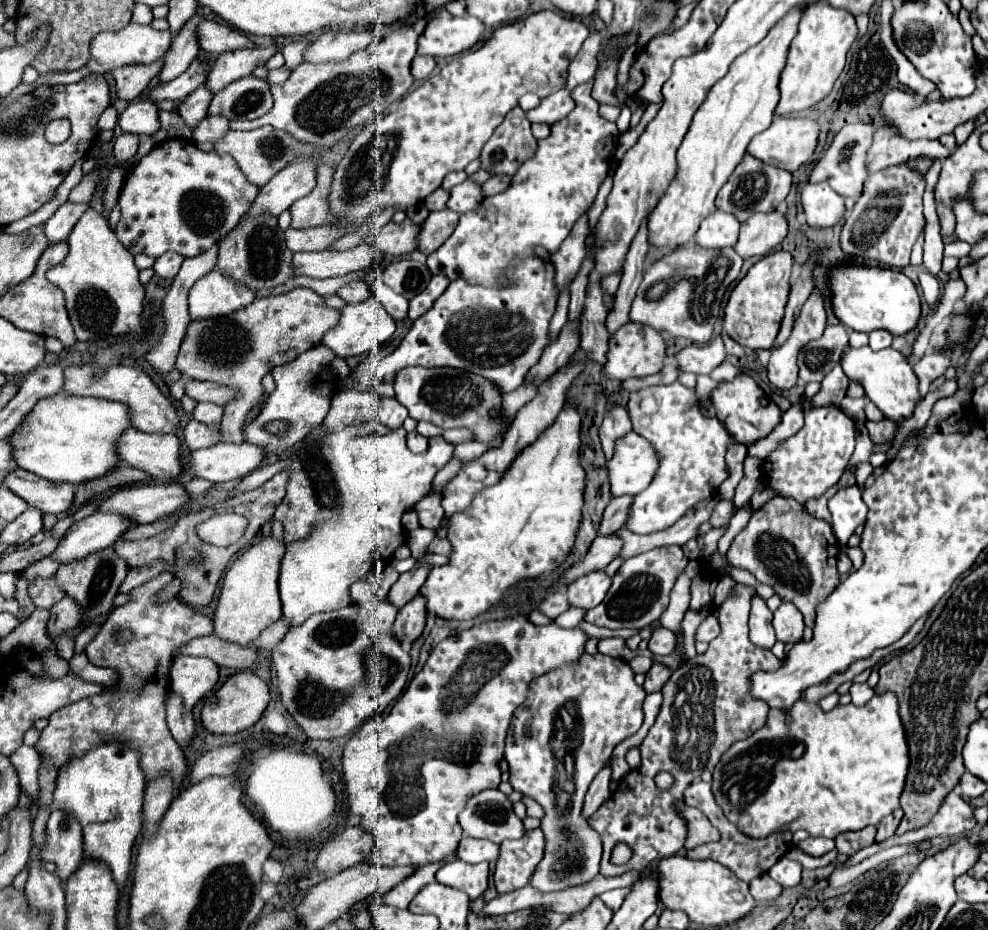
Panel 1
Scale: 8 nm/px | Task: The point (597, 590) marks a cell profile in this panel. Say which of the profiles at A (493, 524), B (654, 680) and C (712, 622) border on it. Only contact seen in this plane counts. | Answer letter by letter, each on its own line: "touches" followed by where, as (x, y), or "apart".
A: apart
B: apart
C: apart

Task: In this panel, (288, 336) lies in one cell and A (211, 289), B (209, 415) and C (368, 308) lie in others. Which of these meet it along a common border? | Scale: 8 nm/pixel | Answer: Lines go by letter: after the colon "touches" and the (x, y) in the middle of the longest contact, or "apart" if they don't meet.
A: touches (228, 313)
B: touches (221, 418)
C: touches (331, 328)

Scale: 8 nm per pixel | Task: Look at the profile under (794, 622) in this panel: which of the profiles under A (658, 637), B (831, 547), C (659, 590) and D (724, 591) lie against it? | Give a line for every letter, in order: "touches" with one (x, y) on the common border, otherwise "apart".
A: apart
B: touches (798, 610)
C: apart
D: apart

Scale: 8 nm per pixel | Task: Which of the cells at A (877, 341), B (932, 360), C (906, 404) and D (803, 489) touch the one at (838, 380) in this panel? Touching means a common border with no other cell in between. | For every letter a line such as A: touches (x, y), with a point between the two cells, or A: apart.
A: apart
B: apart
C: touches (844, 371)
D: touches (819, 406)

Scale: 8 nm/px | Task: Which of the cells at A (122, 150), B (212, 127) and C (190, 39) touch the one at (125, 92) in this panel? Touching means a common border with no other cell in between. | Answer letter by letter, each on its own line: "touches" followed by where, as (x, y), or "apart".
A: apart
B: apart
C: touches (161, 68)

